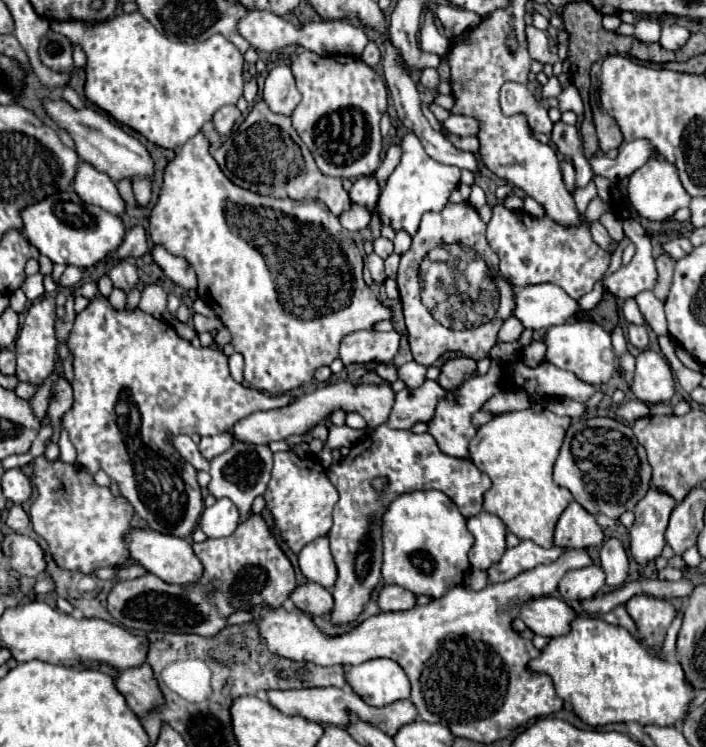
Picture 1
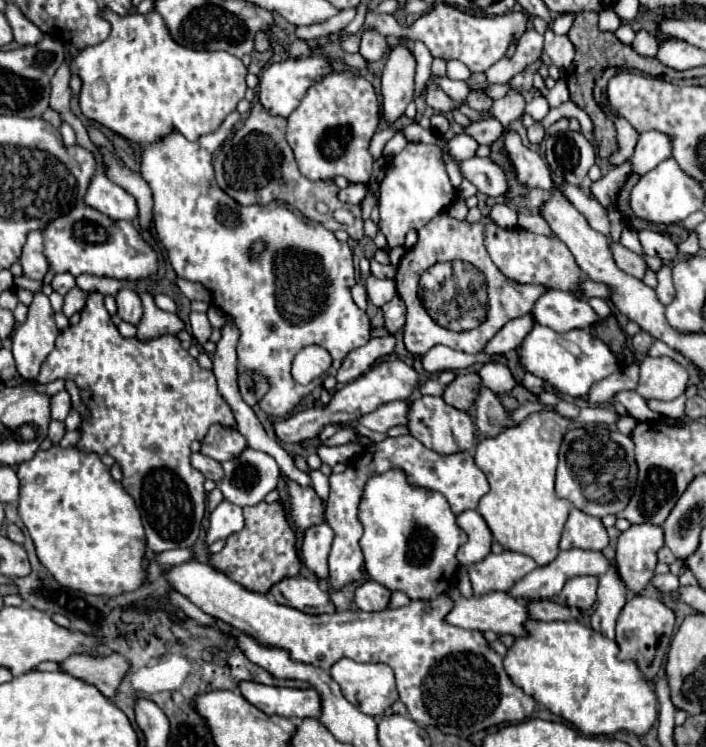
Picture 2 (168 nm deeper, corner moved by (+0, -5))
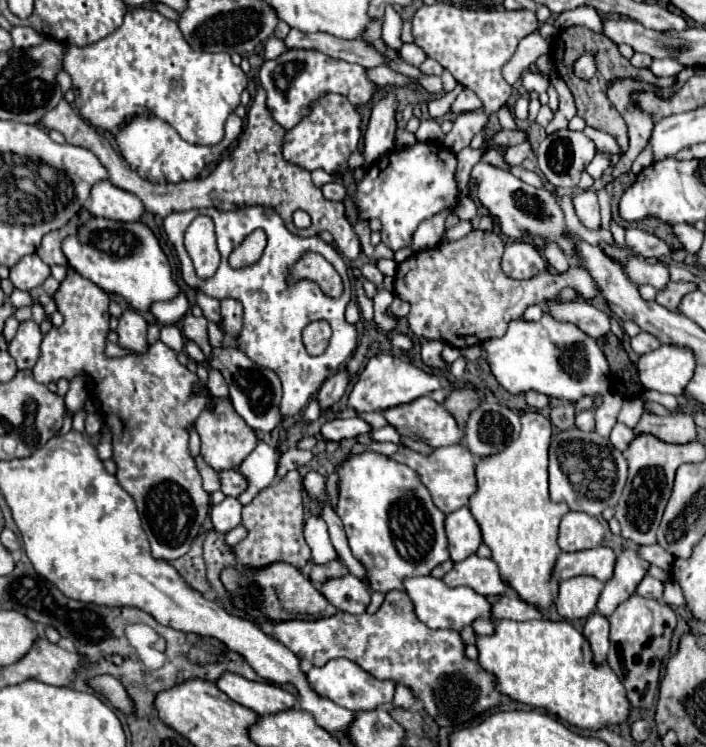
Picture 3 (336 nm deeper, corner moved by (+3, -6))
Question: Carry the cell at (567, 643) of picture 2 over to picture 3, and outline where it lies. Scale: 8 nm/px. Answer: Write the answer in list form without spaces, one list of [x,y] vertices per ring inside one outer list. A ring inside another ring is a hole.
[[[498,620],[494,636],[478,636],[478,652],[480,666],[498,676],[498,690],[512,700],[544,708],[584,730],[602,730],[630,720],[632,706],[624,684],[606,662],[594,662],[588,640],[566,620]]]

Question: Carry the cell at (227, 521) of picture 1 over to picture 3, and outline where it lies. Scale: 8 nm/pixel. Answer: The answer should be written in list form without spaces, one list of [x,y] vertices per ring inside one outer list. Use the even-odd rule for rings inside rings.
[[[224,498],[220,504],[212,506],[212,510],[210,510],[214,530],[220,532],[220,534],[226,534],[226,532],[234,530],[242,522],[240,514],[242,514],[240,502],[236,498]]]

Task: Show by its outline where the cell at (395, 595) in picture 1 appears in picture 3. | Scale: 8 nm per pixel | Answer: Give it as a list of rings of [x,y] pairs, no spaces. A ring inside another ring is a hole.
[[[352,574],[344,578],[328,580],[322,586],[322,594],[338,610],[350,612],[350,614],[364,614],[370,604],[370,588]]]

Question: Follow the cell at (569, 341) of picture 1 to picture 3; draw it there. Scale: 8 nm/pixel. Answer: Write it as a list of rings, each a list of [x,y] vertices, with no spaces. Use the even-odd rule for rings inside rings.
[[[544,314],[538,322],[510,322],[502,338],[492,338],[482,348],[492,366],[492,374],[512,394],[536,390],[550,398],[576,402],[584,394],[602,394],[608,390],[610,366],[596,340],[578,326],[556,322],[550,314]]]

